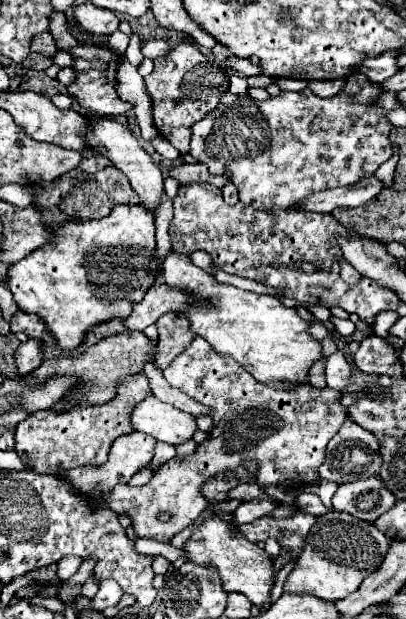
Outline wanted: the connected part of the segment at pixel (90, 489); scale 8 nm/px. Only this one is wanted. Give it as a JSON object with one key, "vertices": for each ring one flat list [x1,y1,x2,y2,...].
{"vertices":[[130,433,130,435,122,435,114,441,112,449,110,449,110,457,108,457,108,463,100,465,100,467,78,467,78,469,72,469,70,473,60,473,60,477,68,479,72,485,76,485,76,489,80,489,80,493,86,493,88,499,92,499,94,503,100,501,100,503,106,503,104,495,108,491,112,491,114,485,118,483,128,483,130,477,140,471,142,467,146,467,152,457,154,457,154,447,156,447,156,439,154,437,148,437,144,433]]}

